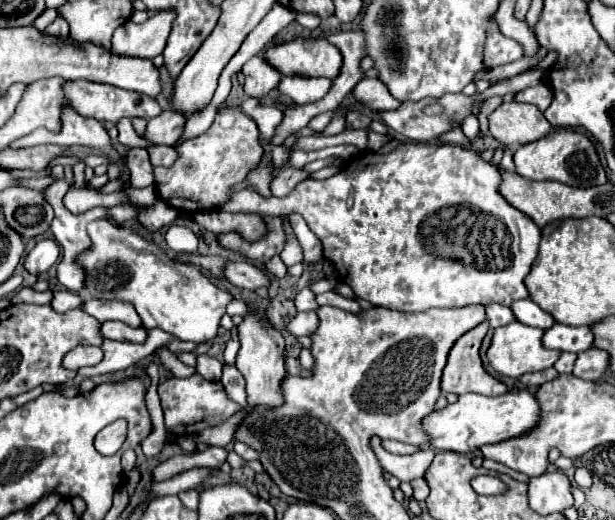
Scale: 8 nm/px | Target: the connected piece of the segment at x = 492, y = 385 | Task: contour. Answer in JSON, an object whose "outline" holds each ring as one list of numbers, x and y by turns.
{"outline":[[487,320,479,326,475,326,471,332,463,334,451,348,449,352,449,358,447,358,447,366,443,368,443,378,441,378,441,390,443,392,453,392,453,394,465,394,465,392,477,392,477,394,485,394,485,396,501,396,507,392,507,386,493,378,485,368,483,368,483,362,481,362,481,356,479,356,479,348,481,348,481,342,485,338,489,330,489,324]]}

